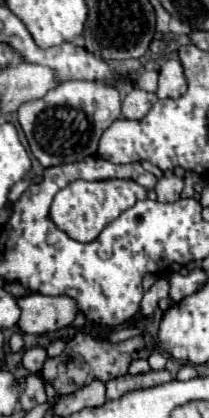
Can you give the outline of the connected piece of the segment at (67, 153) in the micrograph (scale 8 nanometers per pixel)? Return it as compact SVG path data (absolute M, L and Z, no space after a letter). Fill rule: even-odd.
M68 80L50 90L36 102L24 102L18 110L20 126L28 138L28 144L38 162L48 166L60 166L64 162L76 162L96 154L102 132L120 118L120 98L112 84ZM102 112L102 116L98 116ZM106 112L106 114L104 114Z

